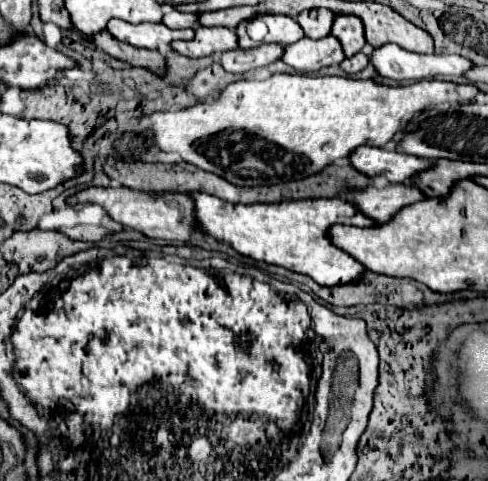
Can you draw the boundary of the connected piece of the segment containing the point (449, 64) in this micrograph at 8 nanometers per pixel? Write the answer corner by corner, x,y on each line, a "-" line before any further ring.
384,44
370,56
376,72
390,80
424,80
440,74
462,76
472,68
472,62
462,56
414,54
396,44

